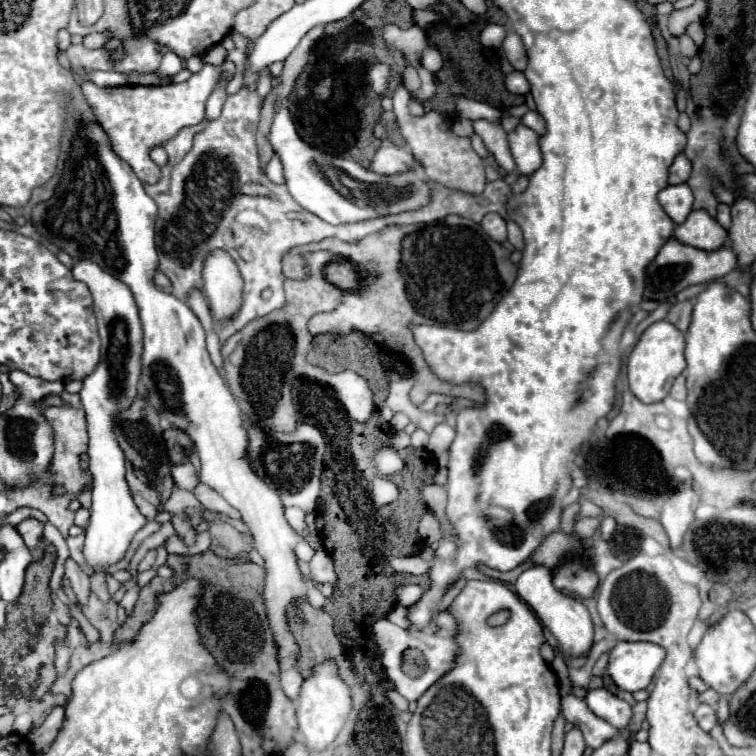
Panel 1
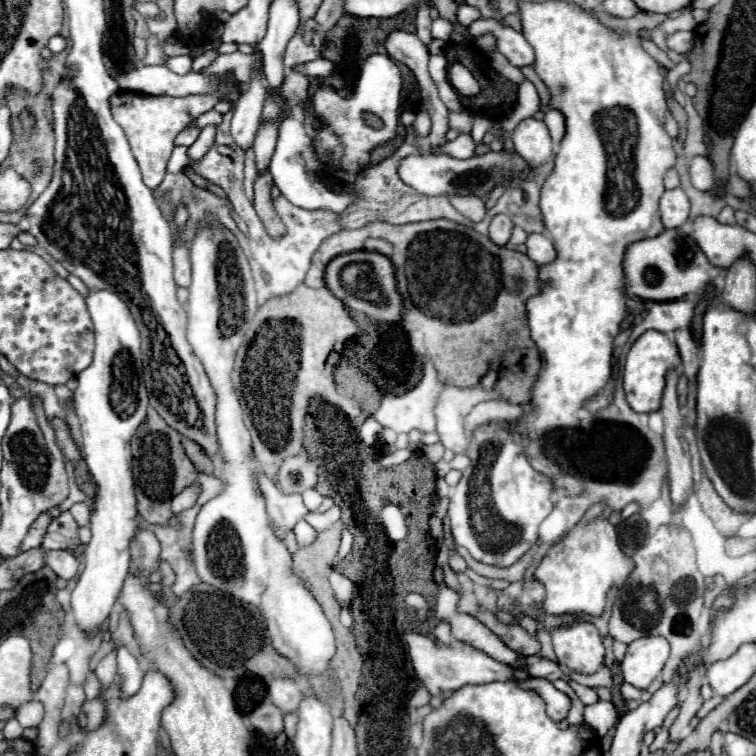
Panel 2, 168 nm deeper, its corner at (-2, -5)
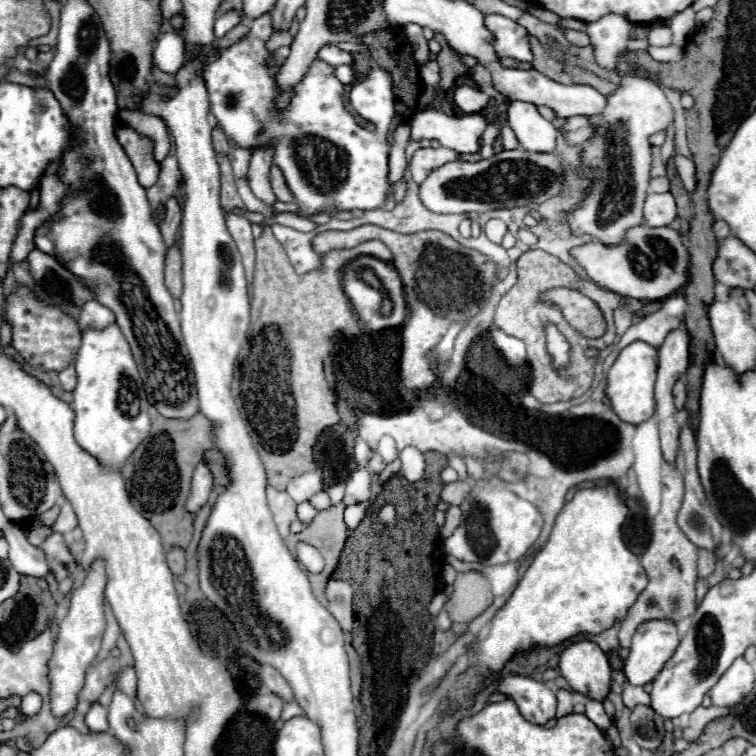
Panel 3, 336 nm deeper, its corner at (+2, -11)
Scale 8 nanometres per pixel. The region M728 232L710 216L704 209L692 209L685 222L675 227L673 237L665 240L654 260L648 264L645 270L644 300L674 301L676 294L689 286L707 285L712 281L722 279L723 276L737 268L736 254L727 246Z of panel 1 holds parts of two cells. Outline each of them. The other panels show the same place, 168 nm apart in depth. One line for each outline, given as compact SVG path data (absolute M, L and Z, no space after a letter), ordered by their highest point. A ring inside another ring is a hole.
M692 209L685 222L675 227L673 238L694 248L713 252L727 245L728 232L704 209Z
M676 238L665 240L654 260L645 270L644 300L674 301L676 294L689 286L707 285L712 281L722 279L723 276L737 268L736 254L727 245L713 252L694 248L689 244L682 244Z

